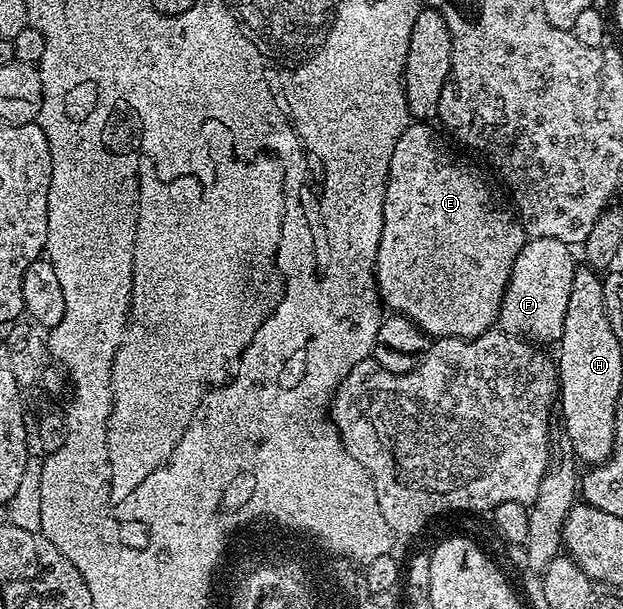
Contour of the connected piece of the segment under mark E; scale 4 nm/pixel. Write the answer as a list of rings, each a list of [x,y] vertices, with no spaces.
[[[410,123],[398,135],[398,143],[394,143],[394,155],[390,155],[390,171],[386,183],[386,199],[382,207],[382,239],[378,243],[378,255],[376,256],[376,285],[380,291],[381,302],[388,305],[393,314],[401,317],[409,317],[414,324],[427,333],[429,338],[441,337],[477,337],[487,333],[497,324],[500,304],[503,301],[507,283],[511,278],[512,268],[519,252],[522,251],[526,234],[519,217],[507,204],[500,202],[498,194],[492,190],[492,185],[472,165],[459,161],[446,146],[440,142],[438,134],[432,130],[433,126],[428,123]]]

